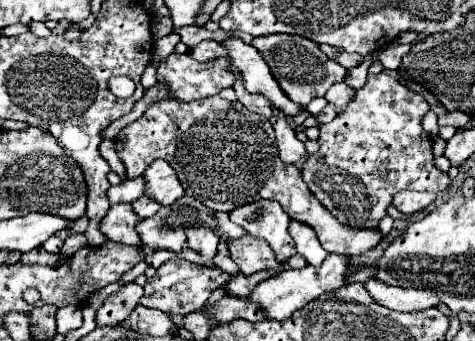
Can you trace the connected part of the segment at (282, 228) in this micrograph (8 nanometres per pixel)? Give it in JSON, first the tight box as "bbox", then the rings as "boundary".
{"bbox":[231,200,297,262],"boundary":[[[259,200],[239,206],[231,212],[231,222],[245,228],[251,236],[263,238],[273,248],[279,262],[287,262],[297,254],[293,238],[289,236],[291,218],[283,212],[279,202]]]}

